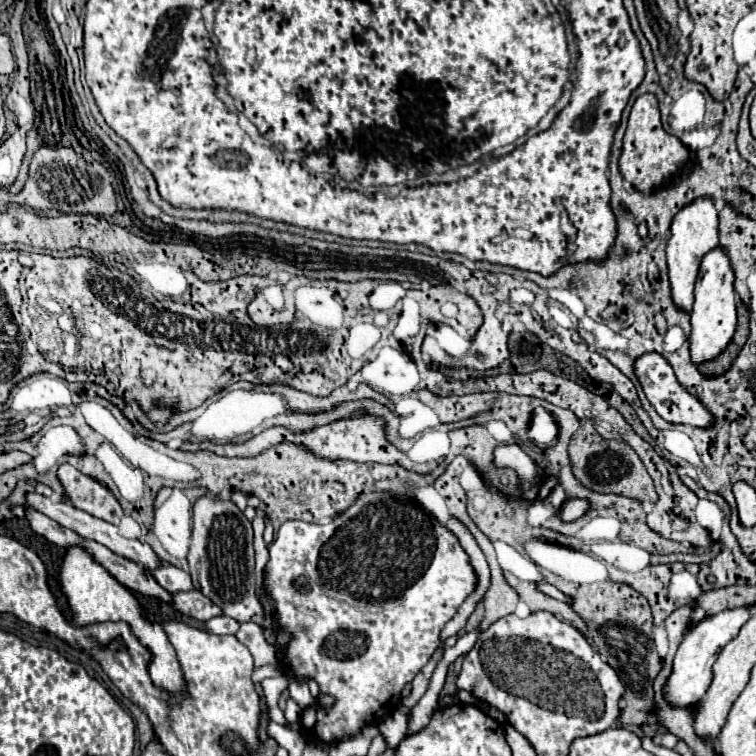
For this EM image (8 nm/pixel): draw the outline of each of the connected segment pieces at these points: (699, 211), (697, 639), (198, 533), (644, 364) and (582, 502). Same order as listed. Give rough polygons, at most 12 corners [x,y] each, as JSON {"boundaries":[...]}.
{"boundaries":[[[712,198],[672,220],[666,246],[672,298],[688,310],[706,250],[718,246]],[[750,606],[706,616],[684,636],[666,700],[696,706]],[[194,502],[194,586],[238,622],[277,627],[256,598],[252,524]],[[660,354],[636,360],[646,398],[666,422],[712,428],[712,412]],[[570,498],[560,508],[564,522],[574,522],[590,510],[586,498]]]}

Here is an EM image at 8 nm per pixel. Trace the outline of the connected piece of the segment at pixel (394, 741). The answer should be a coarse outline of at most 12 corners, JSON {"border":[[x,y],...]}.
{"border":[[386,716],[378,730],[388,746],[398,746],[408,734],[410,716]]}

